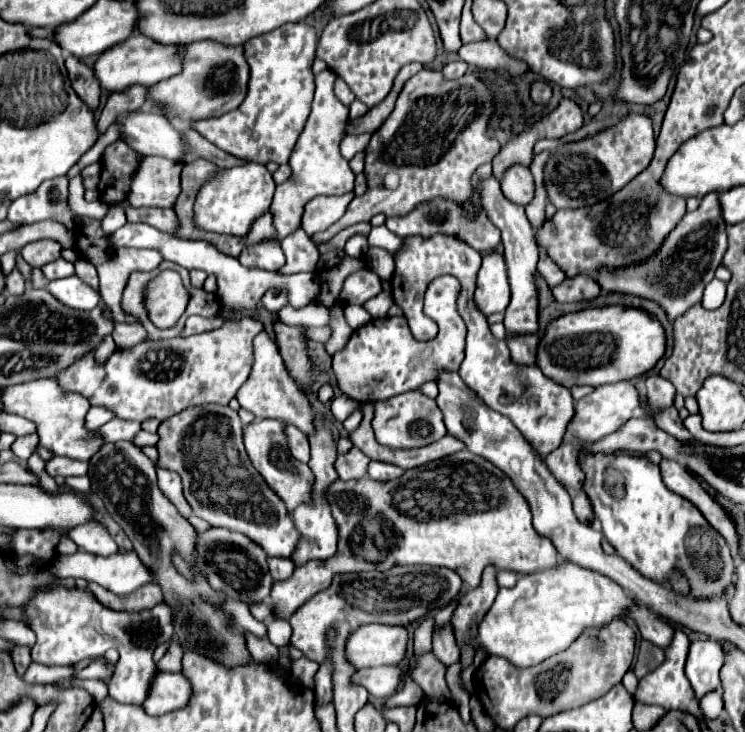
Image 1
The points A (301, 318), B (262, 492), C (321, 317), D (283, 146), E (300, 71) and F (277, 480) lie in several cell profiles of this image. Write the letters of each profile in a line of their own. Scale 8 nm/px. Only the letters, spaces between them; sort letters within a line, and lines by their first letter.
A C
B
D E
F

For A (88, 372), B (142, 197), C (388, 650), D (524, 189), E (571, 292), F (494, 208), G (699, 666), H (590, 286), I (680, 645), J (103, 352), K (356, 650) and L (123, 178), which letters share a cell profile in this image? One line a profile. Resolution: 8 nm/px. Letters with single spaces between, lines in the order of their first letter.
A
B
C K
D
E H
F
G
I
J
L

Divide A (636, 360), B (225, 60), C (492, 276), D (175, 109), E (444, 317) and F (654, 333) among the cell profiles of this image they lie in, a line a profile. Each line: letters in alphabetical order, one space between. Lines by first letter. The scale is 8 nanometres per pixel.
A F
B D
C
E

